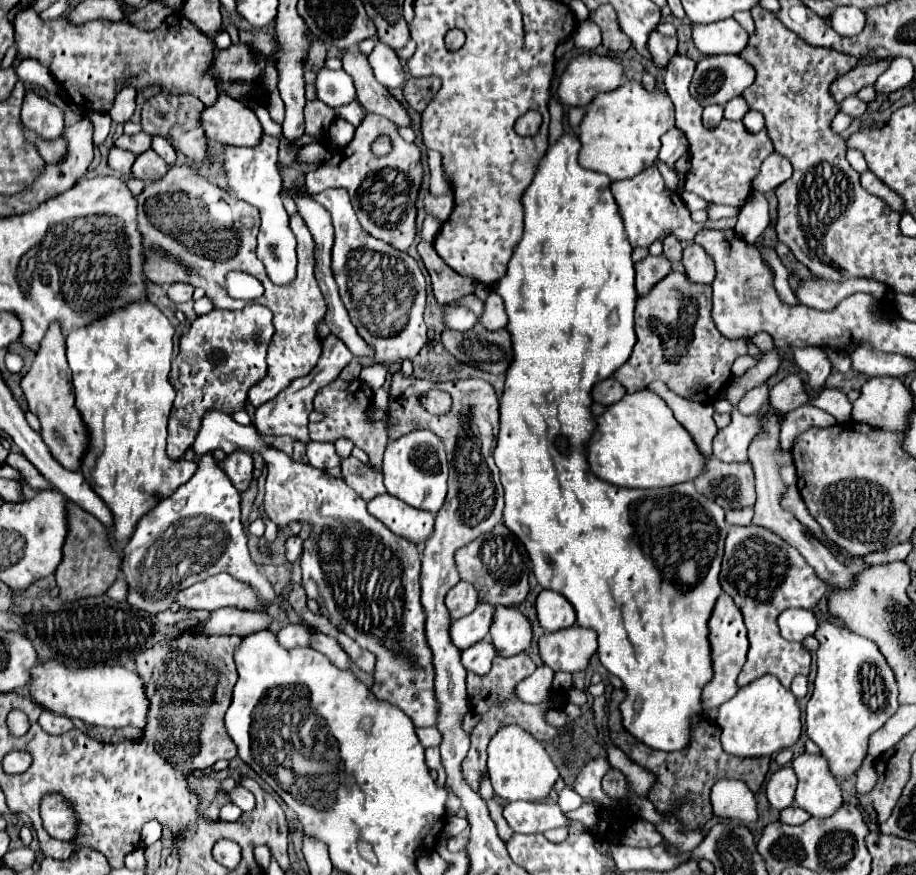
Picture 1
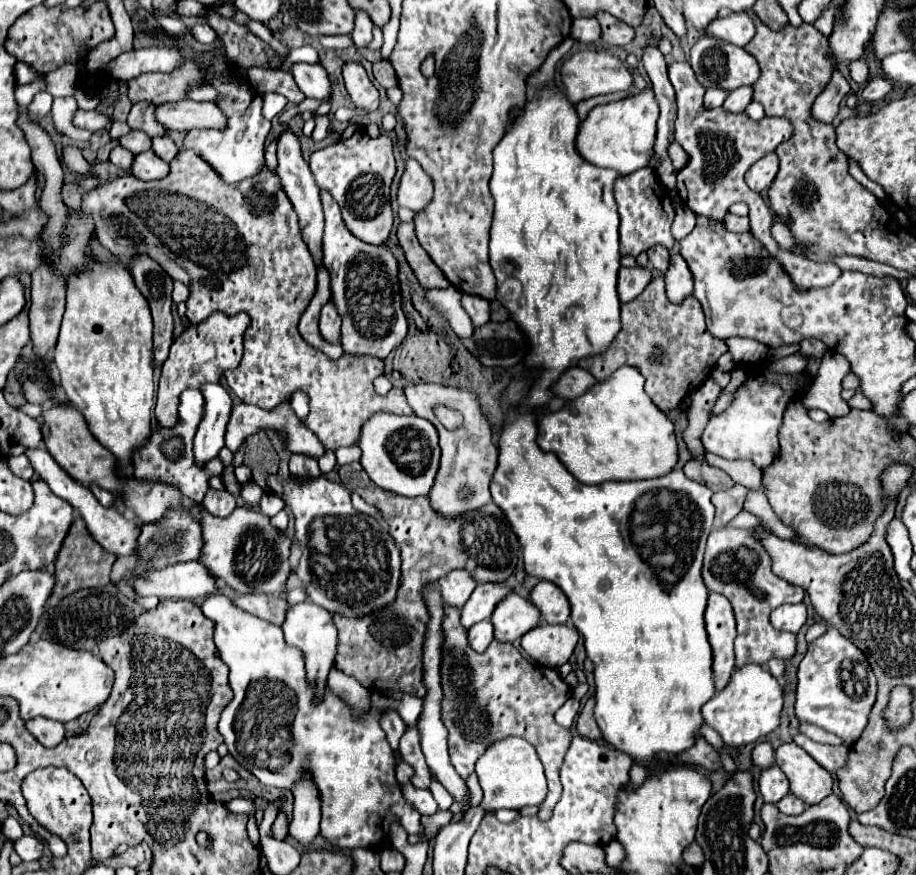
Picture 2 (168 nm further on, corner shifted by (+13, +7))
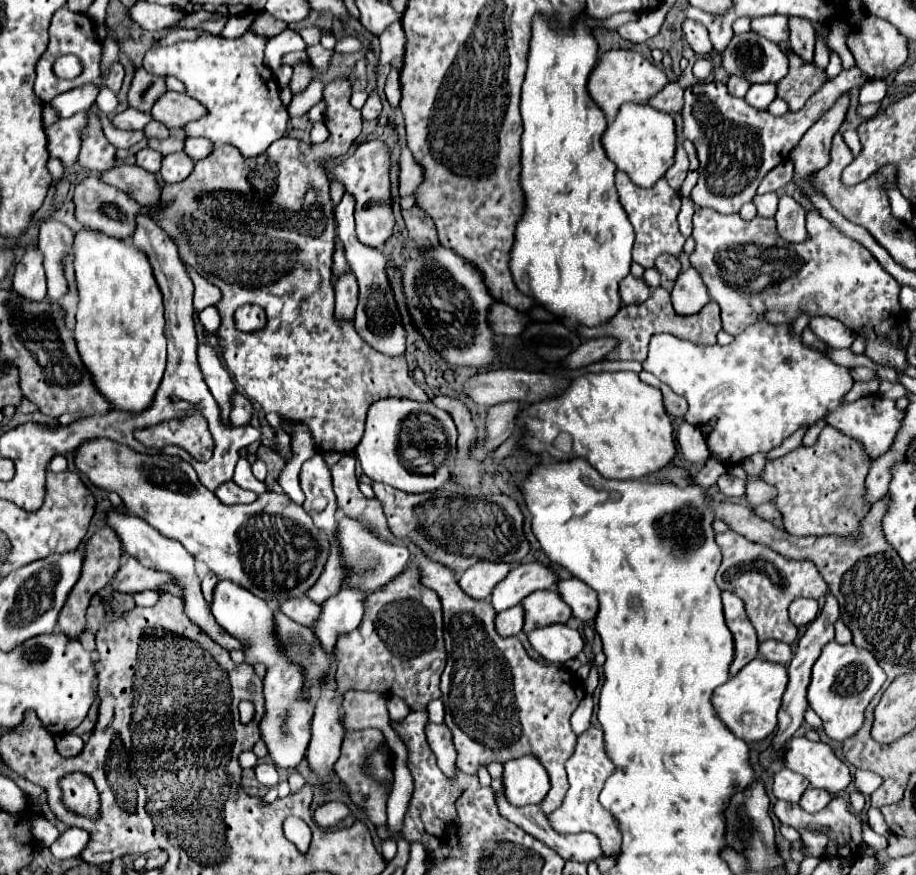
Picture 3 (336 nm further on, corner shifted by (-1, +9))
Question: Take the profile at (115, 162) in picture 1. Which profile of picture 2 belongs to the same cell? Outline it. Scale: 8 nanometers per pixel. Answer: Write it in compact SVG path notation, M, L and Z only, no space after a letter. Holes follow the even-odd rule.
M117 145L117 147L111 151L111 157L109 157L109 161L111 161L113 165L117 165L119 169L123 169L123 171L129 171L129 167L133 165L133 153L131 153L131 151L127 151L125 147Z

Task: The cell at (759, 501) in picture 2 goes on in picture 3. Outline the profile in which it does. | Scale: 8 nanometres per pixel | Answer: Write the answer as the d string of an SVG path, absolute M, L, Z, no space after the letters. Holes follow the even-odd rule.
M751 479L751 481L747 483L745 499L749 501L751 507L763 505L763 503L771 503L771 505L775 505L773 501L777 499L777 489L775 489L773 485L765 483L763 479Z

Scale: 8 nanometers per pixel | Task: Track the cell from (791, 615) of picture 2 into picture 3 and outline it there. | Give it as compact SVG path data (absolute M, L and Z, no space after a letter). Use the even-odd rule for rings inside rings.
M797 599L789 607L789 617L797 627L803 627L815 621L817 613L819 613L819 605L815 599Z

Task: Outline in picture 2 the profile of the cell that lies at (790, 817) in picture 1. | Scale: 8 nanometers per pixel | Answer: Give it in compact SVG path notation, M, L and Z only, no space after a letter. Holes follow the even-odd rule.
M789 793L787 797L783 797L777 807L785 813L785 815L801 815L805 809L807 809L807 803L801 801L799 797L795 797L793 793Z

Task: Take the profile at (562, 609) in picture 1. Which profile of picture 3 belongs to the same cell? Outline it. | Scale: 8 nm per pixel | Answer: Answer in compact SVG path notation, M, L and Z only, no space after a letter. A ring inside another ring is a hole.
M573 577L567 581L559 581L557 593L571 607L571 613L575 619L579 619L583 623L593 621L593 617L597 613L597 597L589 585L585 585L583 581Z

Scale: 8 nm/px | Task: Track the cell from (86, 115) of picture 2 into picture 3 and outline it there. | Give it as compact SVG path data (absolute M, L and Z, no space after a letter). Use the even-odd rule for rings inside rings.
M133 107L125 109L123 113L117 113L113 117L113 125L117 129L131 130L131 129L145 129L145 125L151 121L151 115L149 113L141 113Z

